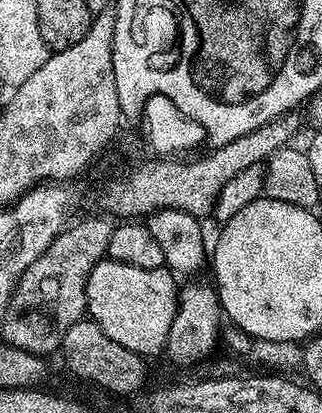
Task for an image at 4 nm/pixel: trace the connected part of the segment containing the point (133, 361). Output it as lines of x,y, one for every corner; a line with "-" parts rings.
90,318
78,320
76,324
69,326
63,339
62,356
68,370
77,379
84,380
87,384
96,384
107,392
130,397
146,385
143,383
147,380
148,361
133,350
125,350
125,346
113,342
113,338
109,338
109,334
105,334
105,330
101,330
101,326
97,326

